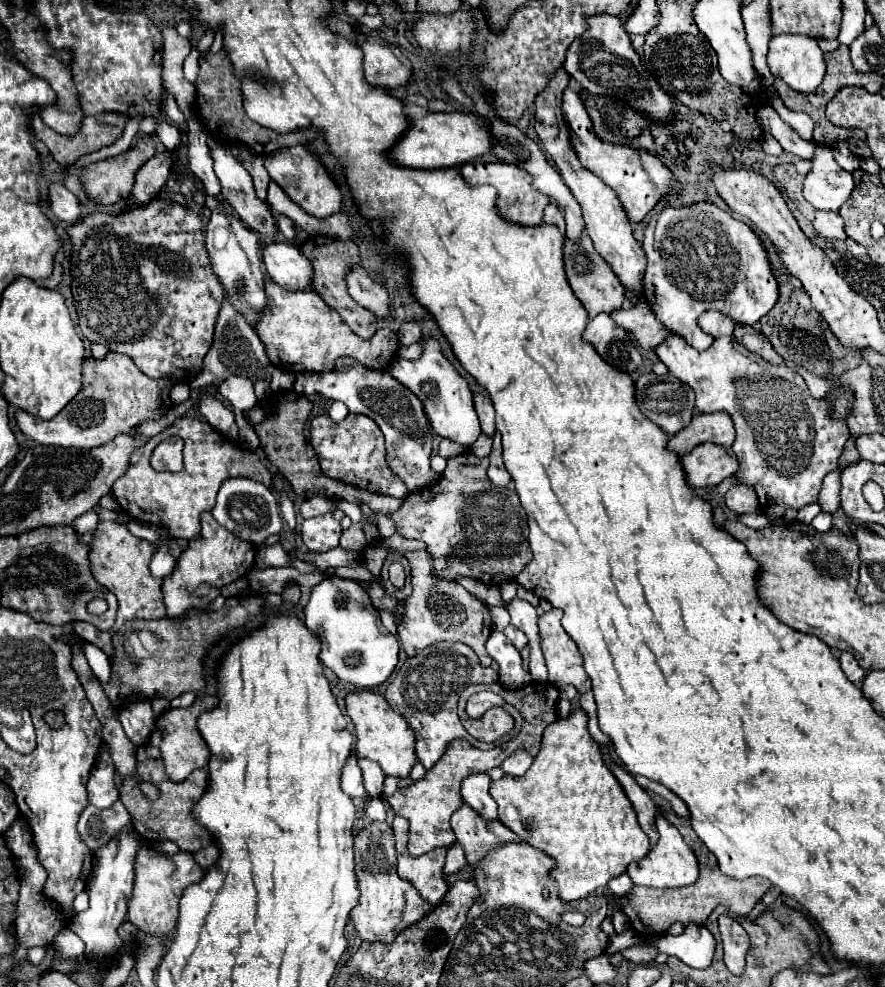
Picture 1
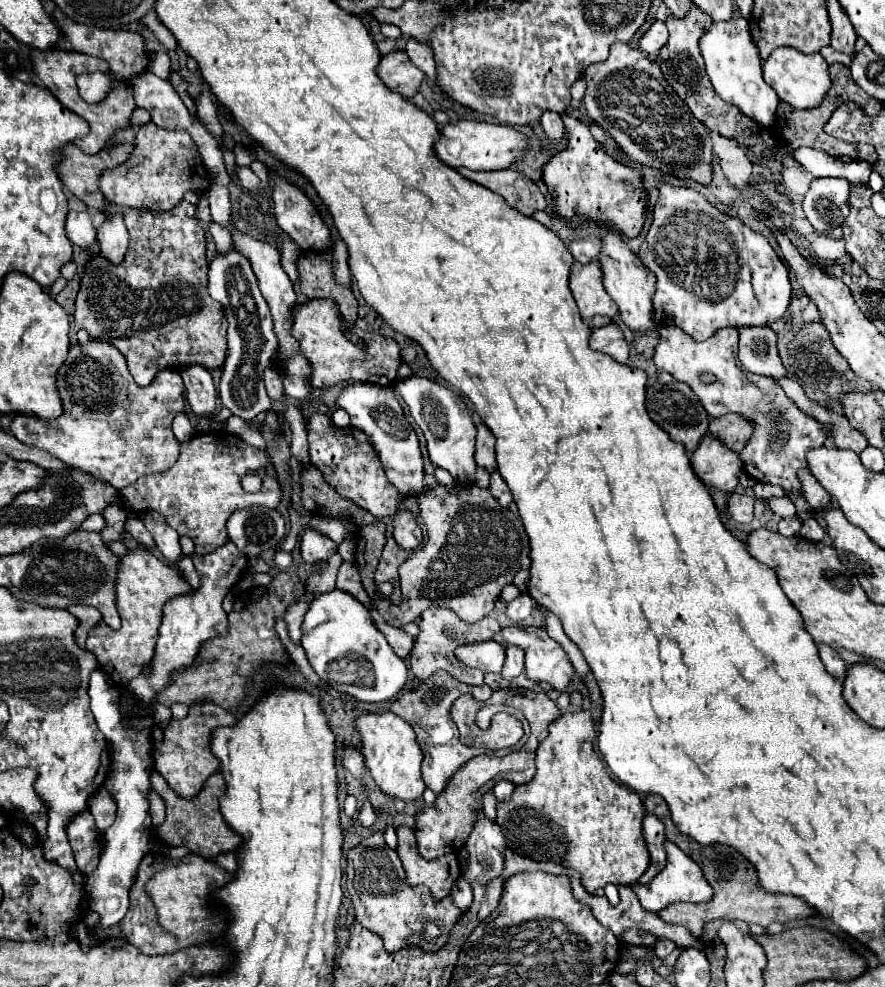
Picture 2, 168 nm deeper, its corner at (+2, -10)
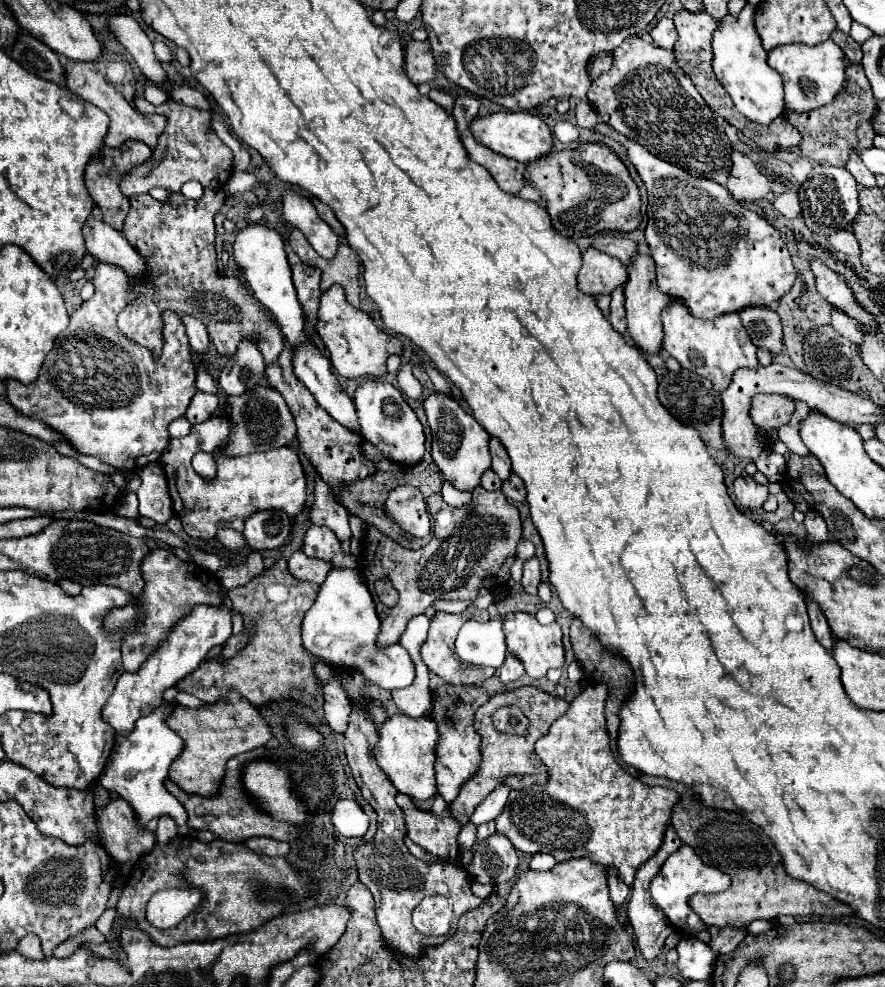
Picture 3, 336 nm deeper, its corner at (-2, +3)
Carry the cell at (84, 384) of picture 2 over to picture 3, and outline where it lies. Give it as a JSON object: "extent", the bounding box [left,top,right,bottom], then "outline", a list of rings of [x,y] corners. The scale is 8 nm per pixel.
{"extent":[6,260,196,472],"outline":[[[98,260],[92,278],[96,292],[70,316],[70,326],[54,342],[38,380],[30,386],[6,380],[6,392],[10,404],[22,412],[22,416],[42,420],[46,426],[60,432],[60,436],[80,454],[96,456],[104,464],[122,472],[138,472],[146,464],[160,460],[160,454],[170,444],[168,424],[178,416],[184,416],[192,396],[196,394],[196,368],[190,360],[184,324],[174,316],[174,312],[164,312],[164,348],[160,360],[154,360],[152,352],[134,344],[116,330],[118,312],[134,298],[126,282],[126,274],[120,266]]]}

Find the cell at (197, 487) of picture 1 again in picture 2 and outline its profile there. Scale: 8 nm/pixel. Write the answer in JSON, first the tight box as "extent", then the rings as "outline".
{"extent":[122,433,282,555],"outline":[[[198,433],[180,447],[180,457],[170,469],[158,475],[140,477],[134,485],[124,487],[122,495],[126,507],[136,515],[142,515],[148,509],[160,511],[160,501],[166,497],[168,525],[180,535],[188,535],[194,541],[198,555],[206,555],[228,541],[226,521],[234,511],[246,509],[250,505],[262,505],[270,509],[280,505],[282,489],[278,477],[266,475],[258,493],[246,493],[240,485],[240,479],[248,471],[264,471],[268,465],[270,457],[262,449],[248,445],[232,433]]]}

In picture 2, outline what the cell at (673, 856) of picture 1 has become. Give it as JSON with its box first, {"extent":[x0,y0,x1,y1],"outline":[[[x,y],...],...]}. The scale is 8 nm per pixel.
{"extent":[632,841,714,911],"outline":[[[672,841],[664,843],[666,853],[668,853],[668,863],[666,867],[648,883],[648,885],[632,885],[634,893],[640,899],[640,905],[646,911],[662,911],[666,909],[670,903],[678,903],[678,901],[692,901],[692,903],[700,903],[700,901],[710,901],[710,895],[714,893],[712,887],[708,885],[708,881],[702,875],[702,869]]]}

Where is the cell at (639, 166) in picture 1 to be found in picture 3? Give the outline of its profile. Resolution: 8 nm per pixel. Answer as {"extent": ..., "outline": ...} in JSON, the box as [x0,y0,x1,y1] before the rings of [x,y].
{"extent":[526,142,642,238],"outline":[[[586,142],[574,150],[550,152],[526,164],[526,180],[542,192],[554,228],[568,238],[594,236],[604,230],[632,232],[642,220],[636,182],[618,154],[602,142]]]}

